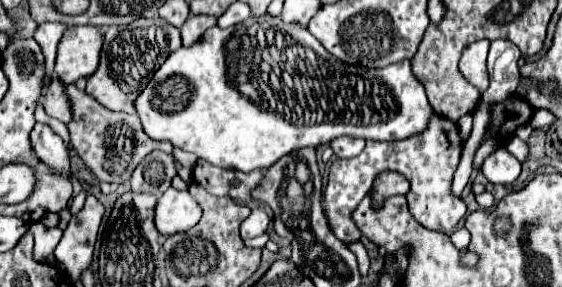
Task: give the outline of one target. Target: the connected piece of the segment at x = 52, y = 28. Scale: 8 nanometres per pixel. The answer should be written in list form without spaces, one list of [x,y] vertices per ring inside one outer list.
[[[42,23],[42,25],[36,27],[34,39],[42,45],[42,51],[44,51],[44,57],[46,57],[46,85],[50,81],[50,75],[52,75],[52,69],[54,69],[56,47],[58,47],[64,31],[66,31],[64,23]]]

